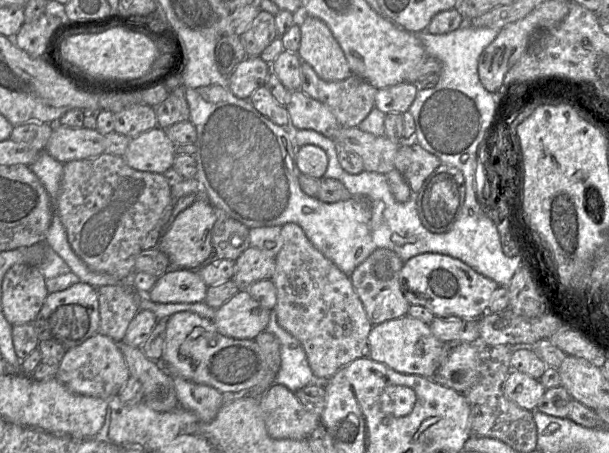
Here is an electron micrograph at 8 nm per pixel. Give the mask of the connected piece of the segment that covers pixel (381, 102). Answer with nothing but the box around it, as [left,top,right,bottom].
[375,82,417,114]

